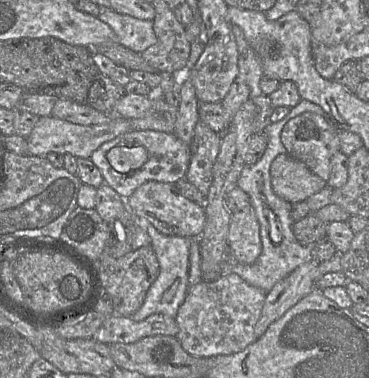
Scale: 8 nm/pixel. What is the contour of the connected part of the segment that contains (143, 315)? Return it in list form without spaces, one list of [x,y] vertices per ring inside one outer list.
[[[138,221],[138,225],[151,238],[151,247],[156,254],[160,270],[157,278],[151,284],[143,304],[131,315],[134,321],[142,321],[152,314],[164,314],[175,318],[179,307],[185,300],[188,292],[188,270],[189,270],[189,252],[191,239],[182,236],[168,236],[158,231],[148,221]]]

